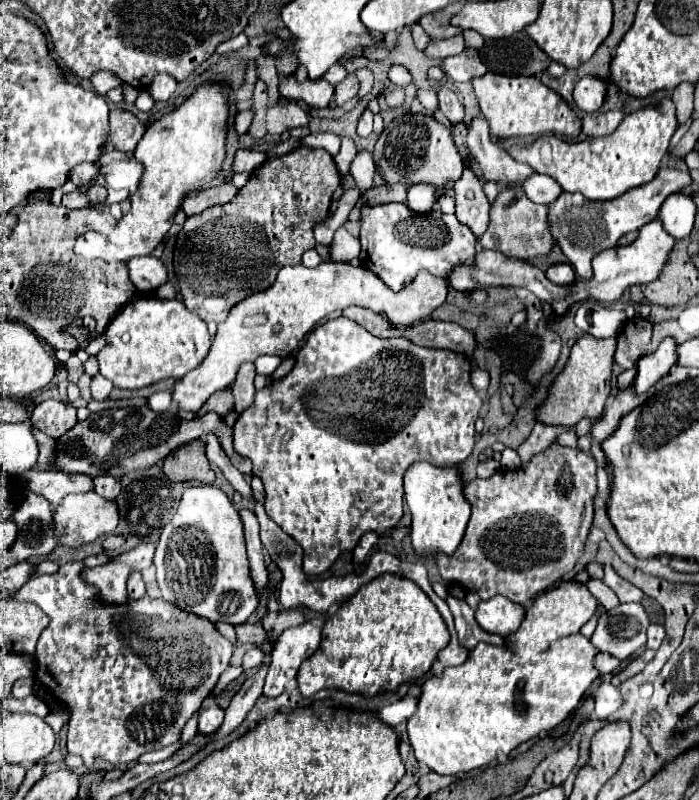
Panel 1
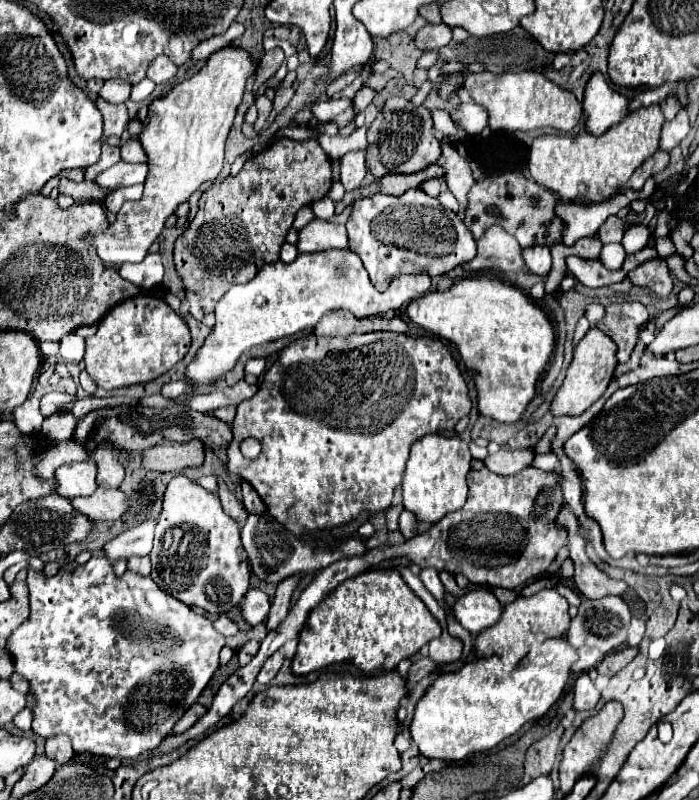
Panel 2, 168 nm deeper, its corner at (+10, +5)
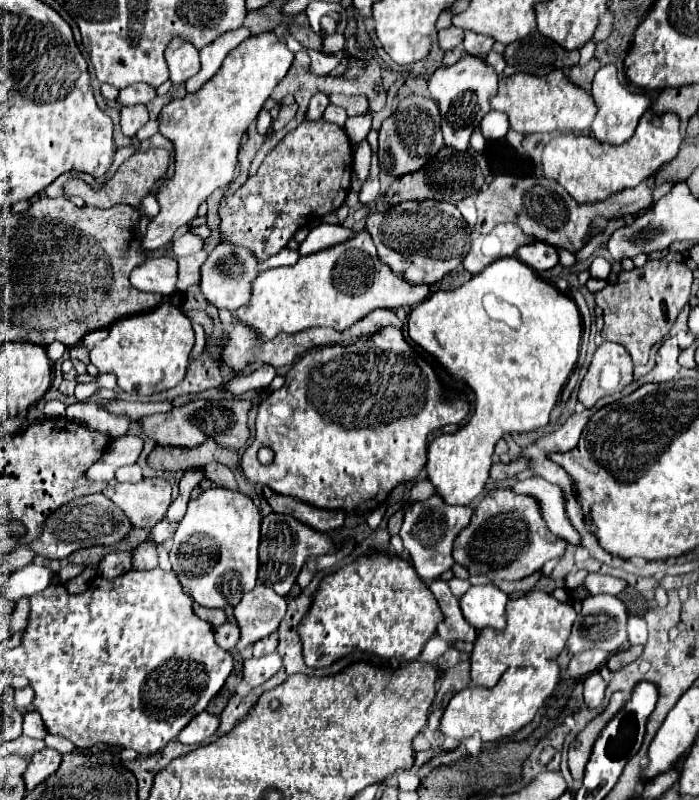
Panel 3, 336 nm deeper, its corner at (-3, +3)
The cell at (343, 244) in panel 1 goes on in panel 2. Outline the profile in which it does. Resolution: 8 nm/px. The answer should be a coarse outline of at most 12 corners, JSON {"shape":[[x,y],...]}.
{"shape":[[314,219],[300,231],[300,253],[346,249],[346,227]]}

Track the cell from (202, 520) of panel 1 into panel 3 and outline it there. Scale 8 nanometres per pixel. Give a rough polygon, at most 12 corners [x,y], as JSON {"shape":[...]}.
{"shape":[[209,487],[169,553],[203,607],[257,583],[261,511]]}

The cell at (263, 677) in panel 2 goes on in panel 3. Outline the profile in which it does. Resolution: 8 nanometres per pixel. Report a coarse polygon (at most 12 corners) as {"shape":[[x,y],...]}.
{"shape":[[277,653],[243,661],[249,687],[263,685],[281,667]]}

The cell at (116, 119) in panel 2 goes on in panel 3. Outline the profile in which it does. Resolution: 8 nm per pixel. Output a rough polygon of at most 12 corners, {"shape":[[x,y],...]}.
{"shape":[[145,105],[121,109],[121,129],[133,137],[149,121]]}

